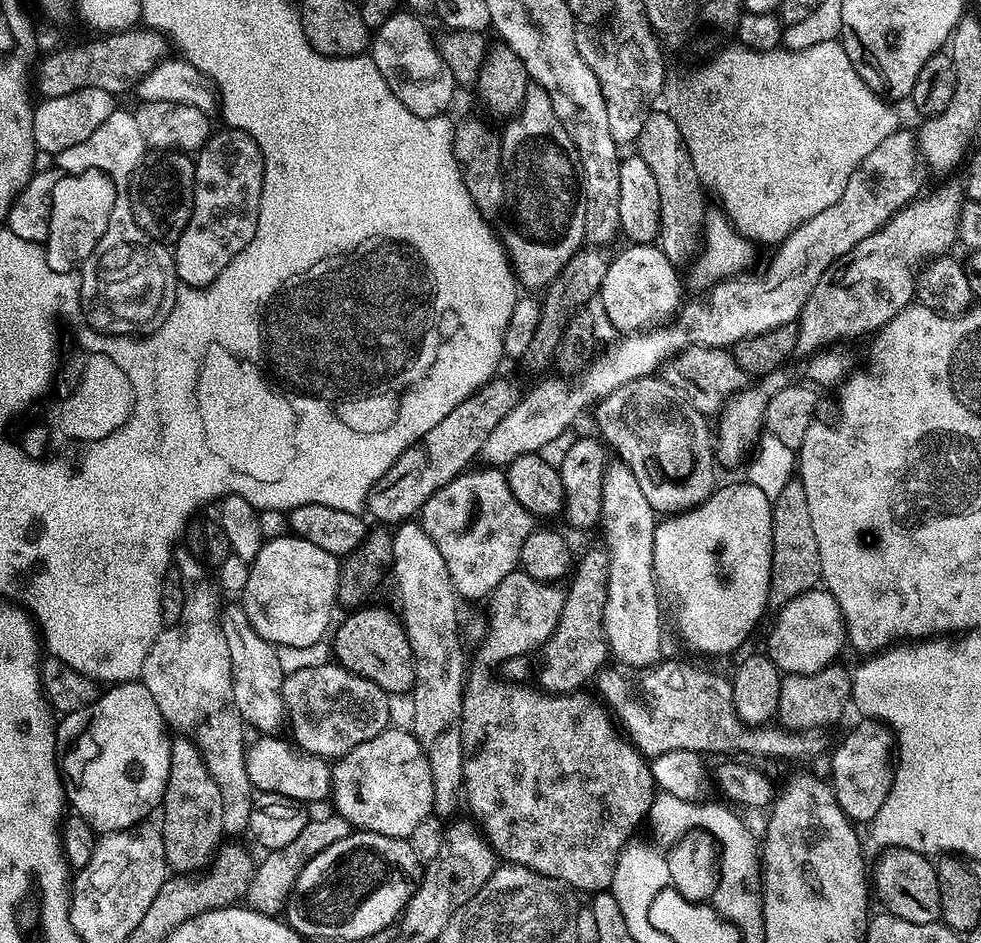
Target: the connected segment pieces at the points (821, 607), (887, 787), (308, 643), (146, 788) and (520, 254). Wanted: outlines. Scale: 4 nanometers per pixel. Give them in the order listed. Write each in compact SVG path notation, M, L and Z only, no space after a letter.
M815 588L796 596L782 607L777 616L768 638L766 654L785 675L816 673L827 668L839 657L837 655L842 646L845 647L847 632L841 617L841 608L825 589Z
M860 718L857 721L832 752L830 783L840 809L849 820L863 826L882 810L882 802L886 802L886 794L892 789L894 737L891 728L879 720Z
M285 534L273 540L265 539L258 554L250 562L246 590L242 594L242 607L250 626L272 644L282 647L311 647L325 639L324 631L333 623L332 608L337 607L336 591L341 561L335 556L318 550L314 542L299 540L296 536Z
M129 682L109 687L107 690L101 691L100 697L90 706L86 706L77 712L67 713L61 720L64 721L59 721L56 729L56 759L64 781L64 795L71 811L77 816L86 818L86 822L90 822L90 826L97 834L126 832L132 829L135 824L147 821L151 817L148 815L155 808L157 811L164 799L166 778L170 774L170 750L172 749L169 729L166 727L162 714L158 710L158 705L154 703L153 696L150 695L150 690L146 690L143 682Z
M530 86L519 111L505 124L508 125L502 128L500 137L500 167L504 195L510 206L503 209L504 225L498 228L498 239L504 245L517 281L528 287L525 289L543 290L585 243L584 210L578 199L578 165L570 138L566 130L562 130L562 122L558 122L554 102L550 102L550 94L546 94L546 90Z

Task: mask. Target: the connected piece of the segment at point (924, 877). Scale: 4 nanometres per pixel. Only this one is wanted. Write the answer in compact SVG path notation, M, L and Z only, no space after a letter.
M888 848L881 852L884 853L876 869L871 869L870 884L875 899L877 896L884 903L881 904L883 911L898 918L906 918L906 922L937 923L940 920L940 895L935 863L925 853L905 848Z

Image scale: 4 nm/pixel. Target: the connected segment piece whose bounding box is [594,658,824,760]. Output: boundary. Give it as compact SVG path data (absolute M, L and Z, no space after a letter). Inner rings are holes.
M668 658L661 659L660 663L653 665L651 668L641 671L639 673L640 681L637 682L636 688L632 685L632 680L623 671L608 672L604 670L597 675L594 681L594 687L600 691L599 699L610 709L611 715L618 721L619 727L626 733L627 739L631 740L636 745L636 749L640 751L646 758L655 758L662 754L670 754L670 750L690 750L691 752L698 752L707 754L707 752L728 752L724 754L740 754L736 752L745 752L748 756L777 756L780 760L808 760L811 756L816 756L824 748L823 735L820 734L803 734L791 733L774 726L745 726L740 723L736 717L736 712L732 706L732 685L727 679L724 680L720 676L714 676L708 672L698 672L694 668L687 668L684 664L679 664L676 660L668 660Z

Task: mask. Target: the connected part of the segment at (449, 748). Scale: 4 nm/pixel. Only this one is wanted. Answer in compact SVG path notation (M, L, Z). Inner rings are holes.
M405 521L397 525L392 535L391 573L396 578L396 588L400 598L400 617L407 630L407 640L410 642L412 659L415 662L415 686L410 693L412 699L412 725L410 730L426 759L433 788L433 813L438 817L450 815L456 806L463 785L464 751L461 748L461 698L463 696L466 667L464 668L464 652L460 646L458 634L458 597L453 590L446 569L446 562L438 548L426 534L419 521Z

